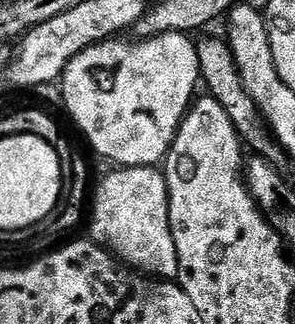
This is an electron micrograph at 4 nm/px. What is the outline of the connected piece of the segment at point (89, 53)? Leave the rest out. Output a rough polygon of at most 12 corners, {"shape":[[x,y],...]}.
{"shape":[[185,33],[88,47],[62,101],[118,167],[154,167],[199,87]]}

